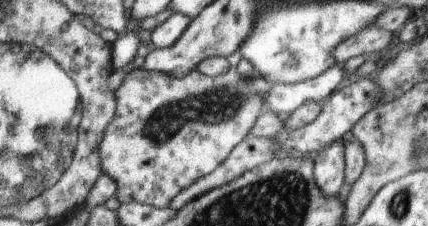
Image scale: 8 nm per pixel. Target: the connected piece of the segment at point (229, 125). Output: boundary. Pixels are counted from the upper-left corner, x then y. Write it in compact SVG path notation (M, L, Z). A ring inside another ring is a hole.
M235 66L229 67L224 75L217 75L216 77L205 76L195 68L181 78L167 75L161 71L146 71L142 68L135 69L133 67L127 68L121 85L115 91L116 109L114 119L108 124L103 140L101 140L101 144L99 144L102 173L110 176L116 184L116 193L114 196L120 200L121 204L137 201L154 206L158 209L167 207L173 198L177 196L177 193L185 190L189 185L192 185L201 177L211 174L211 172L213 172L227 156L231 154L233 148L251 134L251 130L256 123L258 116L265 111L264 97L272 87L272 84L272 82L269 82L264 76L261 76L256 71L252 77L245 78L238 73Z

